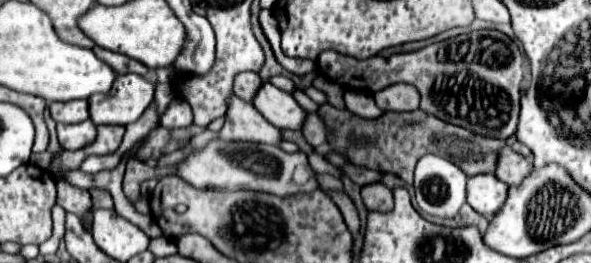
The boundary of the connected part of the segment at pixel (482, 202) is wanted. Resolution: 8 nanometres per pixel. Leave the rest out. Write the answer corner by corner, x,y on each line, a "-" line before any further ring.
478,174
468,180
468,204
486,218
492,218
508,196
508,186
494,174

